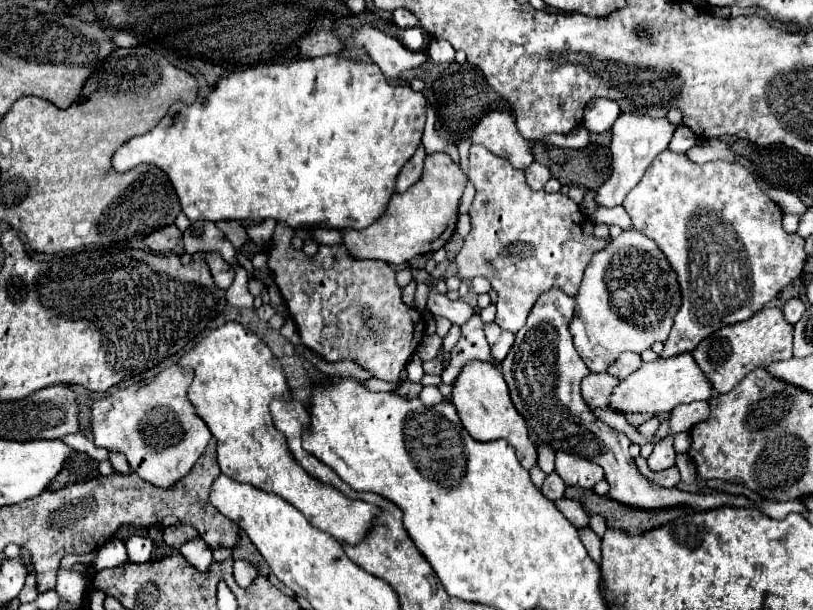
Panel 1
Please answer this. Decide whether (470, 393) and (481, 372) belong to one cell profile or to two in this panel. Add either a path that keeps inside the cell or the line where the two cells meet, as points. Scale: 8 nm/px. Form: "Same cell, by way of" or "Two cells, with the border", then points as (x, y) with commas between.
Same cell, by way of (481, 386)

